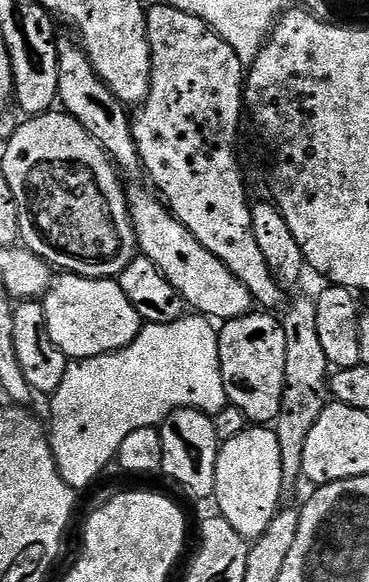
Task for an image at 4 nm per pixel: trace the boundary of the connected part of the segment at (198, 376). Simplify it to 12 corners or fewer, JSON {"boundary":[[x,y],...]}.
{"boundary":[[213,320],[69,362],[52,456],[83,493],[134,429],[226,405]]}

